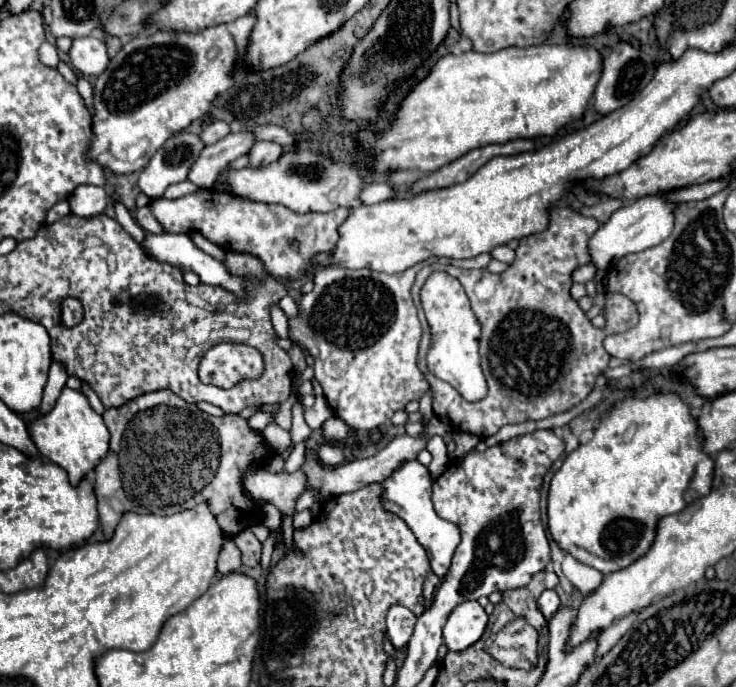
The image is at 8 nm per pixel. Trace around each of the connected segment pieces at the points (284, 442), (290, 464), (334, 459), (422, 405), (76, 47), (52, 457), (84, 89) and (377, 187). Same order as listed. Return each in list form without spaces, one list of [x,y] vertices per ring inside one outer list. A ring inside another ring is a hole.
[[[271,423],[271,425],[267,425],[263,429],[263,439],[277,453],[283,453],[283,451],[287,451],[291,447],[291,433],[289,431],[283,431],[281,427],[275,427],[275,423]]]
[[[308,439],[296,444],[292,453],[285,462],[285,467],[289,473],[293,473],[297,467],[301,467],[305,459],[305,449],[308,444]]]
[[[331,441],[323,443],[323,445],[319,447],[317,455],[319,455],[319,461],[321,461],[325,467],[337,467],[339,463],[345,461],[345,457],[343,457],[343,445],[331,443]]]
[[[425,393],[421,399],[419,399],[419,413],[423,415],[423,425],[427,425],[427,419],[431,419],[433,415],[433,409],[431,409],[431,393]]]
[[[79,37],[73,41],[73,47],[69,51],[71,65],[75,71],[83,75],[101,75],[107,69],[109,55],[107,47],[99,37]]]
[[[69,387],[61,391],[55,407],[49,413],[39,415],[27,429],[37,451],[45,459],[61,465],[69,473],[69,481],[73,485],[77,485],[81,477],[93,471],[95,465],[107,455],[107,449],[109,449],[109,431],[101,415],[97,415],[89,407],[89,401],[81,391],[75,391]]]
[[[77,75],[77,89],[79,89],[81,97],[85,99],[85,105],[93,111],[93,89],[91,89],[89,81],[83,75]]]
[[[371,183],[363,193],[361,193],[361,201],[365,205],[371,205],[371,203],[379,203],[383,199],[389,199],[393,195],[393,187],[387,185],[387,183]]]

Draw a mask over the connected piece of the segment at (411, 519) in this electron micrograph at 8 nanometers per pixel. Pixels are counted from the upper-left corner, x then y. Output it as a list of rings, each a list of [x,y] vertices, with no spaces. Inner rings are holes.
[[[409,461],[409,463],[401,465],[401,469],[397,469],[389,479],[383,481],[383,487],[385,487],[383,501],[391,513],[401,517],[409,525],[409,529],[415,533],[417,541],[427,551],[433,573],[443,577],[451,565],[455,547],[459,545],[459,529],[435,513],[433,503],[431,503],[431,485],[433,485],[433,481],[431,481],[427,467],[423,467],[419,461]]]

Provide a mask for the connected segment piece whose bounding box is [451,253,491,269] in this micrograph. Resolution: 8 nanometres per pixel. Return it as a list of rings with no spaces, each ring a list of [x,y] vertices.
[[[487,253],[473,257],[473,259],[461,259],[461,261],[451,261],[455,267],[469,267],[469,269],[483,269],[487,267],[487,263],[491,261],[491,257]]]

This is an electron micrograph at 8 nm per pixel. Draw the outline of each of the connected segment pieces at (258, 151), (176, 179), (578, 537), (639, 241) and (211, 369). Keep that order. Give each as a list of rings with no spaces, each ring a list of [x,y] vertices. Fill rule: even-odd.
[[[257,141],[251,147],[249,157],[251,157],[251,165],[253,167],[259,167],[259,165],[267,165],[267,163],[277,161],[283,153],[285,153],[285,147],[279,145],[279,143],[273,143],[273,141]]]
[[[181,131],[175,133],[163,147],[151,157],[147,167],[141,171],[137,181],[139,189],[149,197],[163,197],[165,189],[173,183],[181,183],[187,179],[191,165],[203,151],[203,141],[199,135]]]
[[[653,393],[645,399],[627,397],[623,401],[617,401],[611,407],[611,411],[605,417],[601,417],[601,423],[595,429],[593,439],[585,445],[579,445],[573,453],[569,453],[561,469],[551,479],[547,515],[549,515],[549,531],[553,539],[575,559],[579,559],[589,567],[599,569],[605,575],[629,567],[639,557],[643,557],[653,545],[659,519],[671,513],[679,513],[685,505],[689,505],[699,497],[705,497],[711,491],[715,463],[709,455],[703,453],[701,445],[703,445],[703,437],[697,419],[691,415],[691,407],[677,393]],[[699,461],[703,461],[703,467],[695,471]],[[593,557],[615,561],[617,565],[597,565]]]
[[[647,195],[617,209],[591,237],[591,243],[589,243],[591,263],[599,271],[607,271],[611,263],[615,263],[615,259],[659,245],[673,231],[673,209],[675,209],[675,203],[665,201],[661,195]]]
[[[219,343],[201,359],[205,361],[205,373],[217,373],[221,381],[229,381],[229,387],[245,379],[257,379],[265,371],[263,355],[243,343]]]

